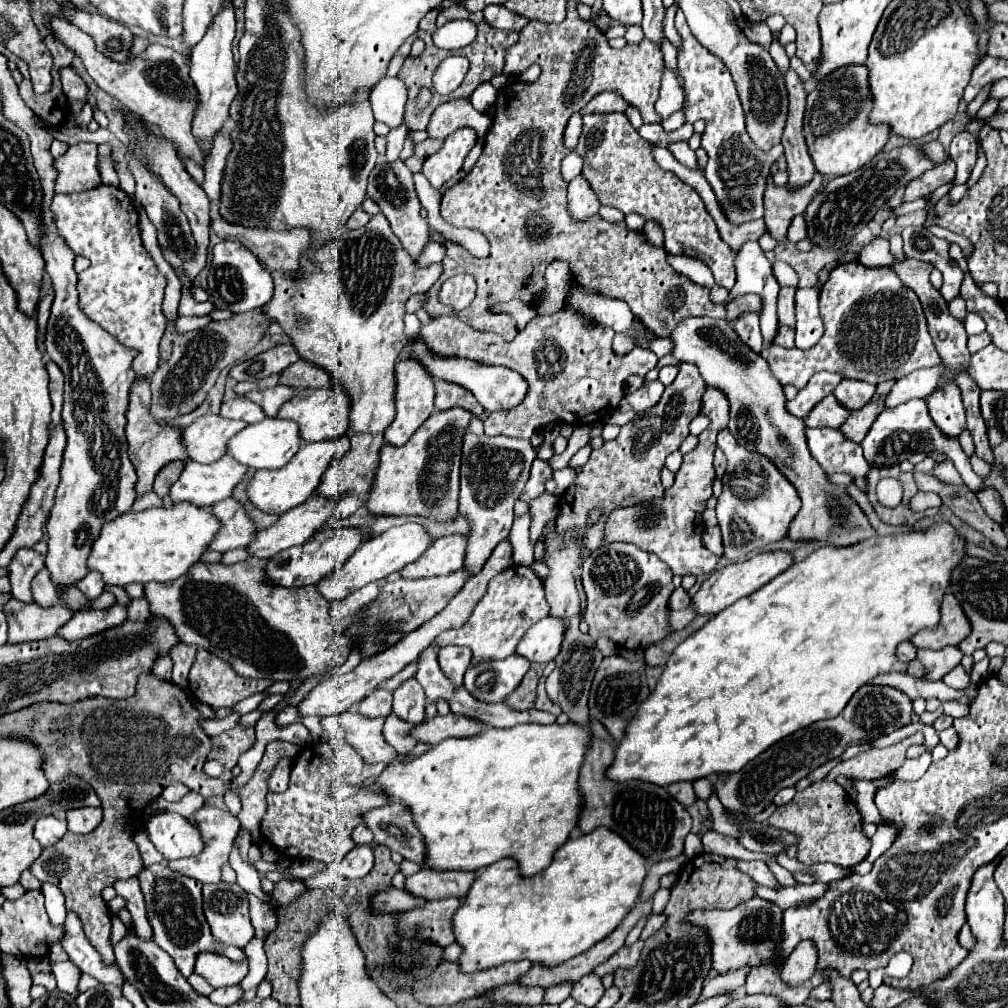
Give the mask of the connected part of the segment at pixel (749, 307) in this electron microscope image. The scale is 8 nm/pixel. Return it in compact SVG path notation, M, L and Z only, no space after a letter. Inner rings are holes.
M741 295L733 303L727 305L727 317L739 319L743 313L761 313L761 299L759 295Z

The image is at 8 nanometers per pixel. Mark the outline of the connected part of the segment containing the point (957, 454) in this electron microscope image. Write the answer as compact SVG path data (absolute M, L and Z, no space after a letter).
M911 399L911 401L895 407L895 411L883 411L875 419L875 423L871 425L867 437L861 441L861 447L863 447L863 455L865 455L867 463L873 465L873 467L899 465L901 461L909 459L915 453L927 453L927 451L935 449L935 451L945 453L953 461L953 465L959 471L963 483L973 493L979 493L985 487L983 479L979 475L975 475L975 471L971 469L969 457L963 453L959 441L957 439L945 439L945 435L935 427L935 423L931 423L931 417L927 413L927 403L923 399Z

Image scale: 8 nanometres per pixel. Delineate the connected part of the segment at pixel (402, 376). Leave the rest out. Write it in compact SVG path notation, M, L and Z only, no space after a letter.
M399 359L399 363L395 365L395 421L387 427L385 433L385 441L393 447L401 447L409 441L409 437L421 427L421 423L433 413L433 397L435 397L435 389L433 389L433 379L429 375L425 375L423 367L419 367L419 363L411 363L409 359Z

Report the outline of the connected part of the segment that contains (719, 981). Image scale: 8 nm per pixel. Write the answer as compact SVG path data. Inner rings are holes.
M746 966L735 972L728 971L727 973L719 974L717 977L710 979L704 985L698 1002L718 994L733 992L738 986L745 983L749 972L750 968Z

